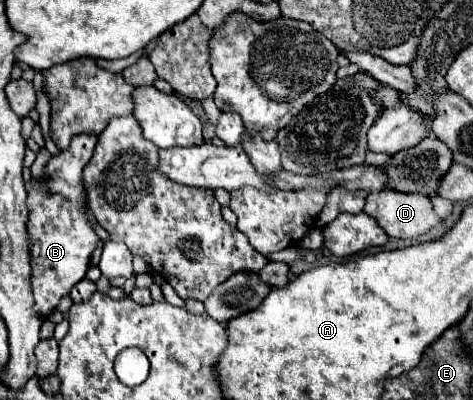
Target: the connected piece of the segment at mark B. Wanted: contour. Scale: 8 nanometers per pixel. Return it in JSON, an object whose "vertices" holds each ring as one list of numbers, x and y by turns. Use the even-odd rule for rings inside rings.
{"vertices":[[88,133,76,135,68,149,54,155,52,175,30,179,26,183,26,205,30,211,26,231,30,237,30,287,34,297,32,309,42,317,48,317,56,309,60,297,70,293,70,289,86,277,90,257,100,241,86,217,88,205,82,181,82,171,92,159,96,141,98,137,92,137]]}

